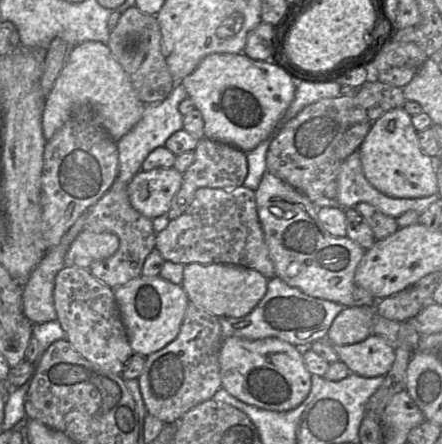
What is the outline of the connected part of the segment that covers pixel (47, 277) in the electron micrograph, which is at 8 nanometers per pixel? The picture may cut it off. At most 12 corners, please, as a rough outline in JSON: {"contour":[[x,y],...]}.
{"contour":[[82,218],[48,250],[23,286],[23,314],[33,324],[58,320],[55,277],[83,231]]}

